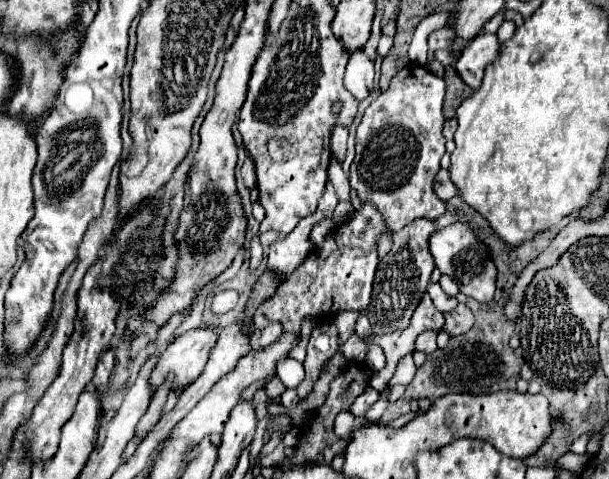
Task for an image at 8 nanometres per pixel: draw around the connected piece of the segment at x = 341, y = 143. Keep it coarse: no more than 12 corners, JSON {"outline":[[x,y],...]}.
{"outline":[[335,127],[331,151],[339,161],[347,153],[347,129]]}

